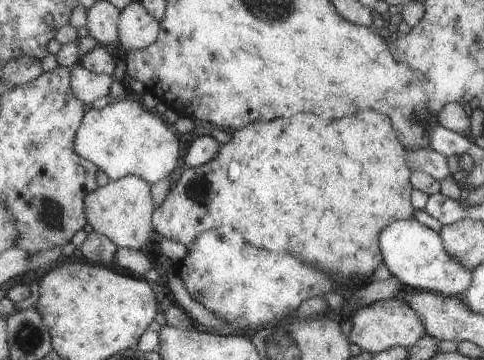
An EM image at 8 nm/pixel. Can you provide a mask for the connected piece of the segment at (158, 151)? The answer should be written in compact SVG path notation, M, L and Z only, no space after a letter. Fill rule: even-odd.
M130 99L115 100L103 109L90 109L77 136L77 151L94 161L112 181L136 175L150 184L172 174L182 156L178 136L160 120L160 114L156 116L154 110L146 110Z

